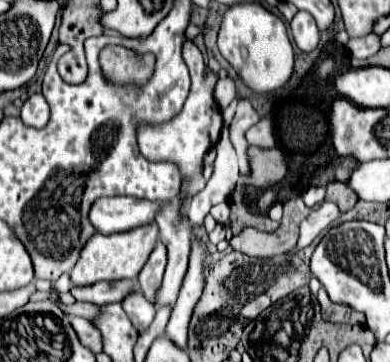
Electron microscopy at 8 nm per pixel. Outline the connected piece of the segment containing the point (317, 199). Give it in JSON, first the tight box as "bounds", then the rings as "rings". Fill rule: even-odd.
{"bounds":[301,186,325,206],"rings":[[[311,186],[302,193],[301,197],[307,206],[314,206],[323,202],[325,198],[325,188],[321,186]]]}

